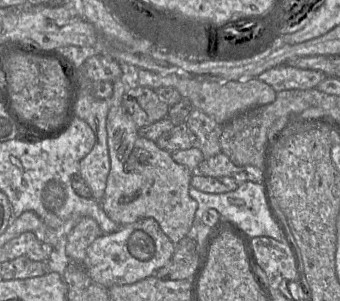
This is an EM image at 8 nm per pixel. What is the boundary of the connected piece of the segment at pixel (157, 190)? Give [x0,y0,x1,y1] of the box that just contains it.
[100,65,201,280]

